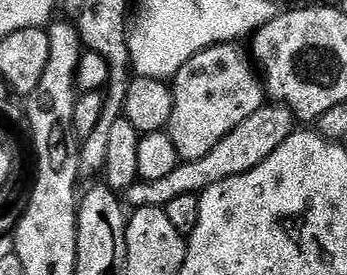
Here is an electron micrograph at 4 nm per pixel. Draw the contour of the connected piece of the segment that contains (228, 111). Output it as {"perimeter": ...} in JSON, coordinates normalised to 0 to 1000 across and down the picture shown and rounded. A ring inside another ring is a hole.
{"perimeter":[[[648,160],[594,175],[571,189],[571,204],[536,218],[507,280],[493,287],[501,393],[478,480],[490,509],[501,509],[522,589],[582,582],[640,495],[663,495],[697,436],[720,436],[732,407],[767,382],[761,302],[720,222],[718,185],[686,171]]]}

